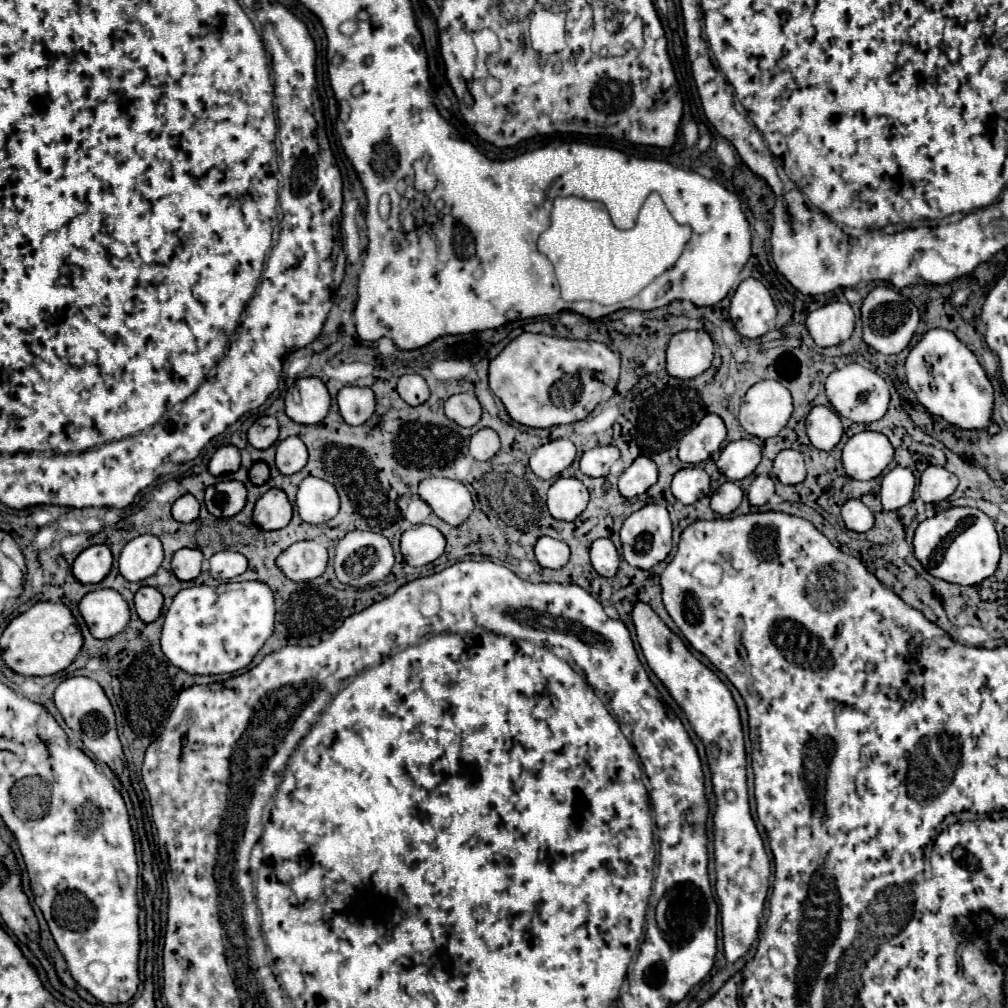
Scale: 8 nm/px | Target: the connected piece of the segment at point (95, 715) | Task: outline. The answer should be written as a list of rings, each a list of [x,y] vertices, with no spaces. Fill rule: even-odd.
[[[74,676],[74,678],[66,678],[64,682],[58,684],[56,692],[54,692],[54,704],[58,708],[58,712],[62,714],[64,722],[70,728],[80,730],[82,742],[84,746],[104,764],[110,766],[110,770],[114,774],[120,774],[126,766],[124,760],[124,752],[122,752],[122,744],[118,740],[116,734],[116,720],[114,720],[114,710],[110,700],[106,698],[102,686],[96,680],[90,680],[86,676]]]

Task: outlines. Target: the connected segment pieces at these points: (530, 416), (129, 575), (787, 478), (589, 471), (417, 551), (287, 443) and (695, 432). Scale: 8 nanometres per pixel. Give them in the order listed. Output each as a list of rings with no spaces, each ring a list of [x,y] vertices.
[[[524,332],[504,346],[504,350],[490,362],[488,384],[490,390],[502,400],[508,416],[514,422],[530,428],[550,428],[584,420],[600,402],[610,400],[616,392],[618,374],[620,354],[612,352],[602,342]]]
[[[142,534],[130,540],[122,548],[120,560],[118,560],[120,574],[130,582],[146,580],[158,570],[158,566],[162,564],[162,558],[164,558],[164,552],[162,552],[160,540],[152,534]]]
[[[784,450],[774,460],[774,474],[782,484],[800,484],[806,476],[804,458],[796,450]]]
[[[598,446],[582,454],[580,458],[580,470],[582,474],[590,478],[608,476],[612,464],[620,458],[620,452],[616,446]]]
[[[414,526],[402,534],[400,550],[408,566],[424,566],[444,552],[446,540],[434,526]]]
[[[290,436],[282,442],[278,442],[278,448],[276,448],[276,468],[290,476],[290,474],[296,474],[304,468],[304,464],[308,462],[308,452],[306,452],[306,446],[304,442],[298,438],[298,436]]]
[[[708,414],[696,428],[692,428],[680,440],[678,458],[686,464],[700,464],[720,450],[724,438],[726,438],[726,428],[722,418],[716,414]]]

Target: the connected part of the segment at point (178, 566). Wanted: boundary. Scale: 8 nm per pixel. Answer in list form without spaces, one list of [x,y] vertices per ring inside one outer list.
[[[182,548],[172,556],[172,572],[178,580],[194,580],[200,574],[202,552],[192,548]]]

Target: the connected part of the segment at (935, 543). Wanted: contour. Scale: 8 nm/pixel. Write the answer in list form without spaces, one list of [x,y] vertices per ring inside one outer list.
[[[948,508],[918,524],[914,532],[914,556],[934,578],[954,584],[978,584],[992,576],[1000,560],[1000,542],[994,522],[978,508]]]

